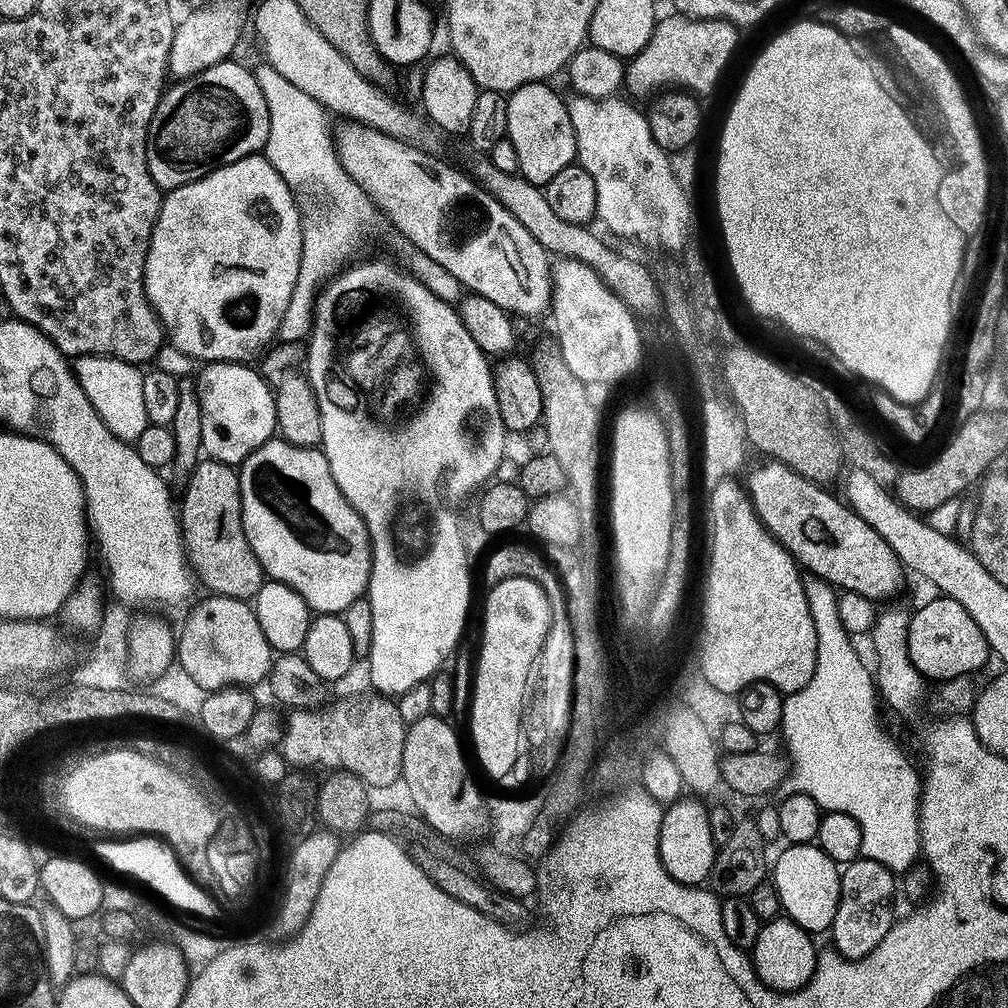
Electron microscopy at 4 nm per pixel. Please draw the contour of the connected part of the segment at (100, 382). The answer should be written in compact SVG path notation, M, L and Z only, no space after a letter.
M80 356L72 365L76 380L107 429L120 440L135 443L149 425L146 406L143 405L143 371L137 365L126 363L115 356Z

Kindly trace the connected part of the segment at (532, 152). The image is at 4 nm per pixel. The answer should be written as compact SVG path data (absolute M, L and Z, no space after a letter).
M548 82L527 84L507 93L506 126L507 139L518 153L519 175L532 184L546 186L558 170L566 170L577 159L576 135L570 122L565 97L560 97Z

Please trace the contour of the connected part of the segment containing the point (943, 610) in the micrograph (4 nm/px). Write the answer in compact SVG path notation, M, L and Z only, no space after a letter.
M941 594L936 598L911 613L908 622L910 662L914 662L921 676L929 681L943 682L959 676L971 677L990 659L987 640L978 628L978 623L958 602Z

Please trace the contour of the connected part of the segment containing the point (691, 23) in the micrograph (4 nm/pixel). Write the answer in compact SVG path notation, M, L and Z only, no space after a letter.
M672 12L671 15L661 17L651 34L650 42L647 43L636 57L631 57L625 65L623 85L625 91L629 91L633 99L651 97L654 93L663 88L675 88L703 96L712 91L720 74L725 70L728 60L731 58L737 44L738 32L737 25L722 19L694 19L683 16L680 13Z

